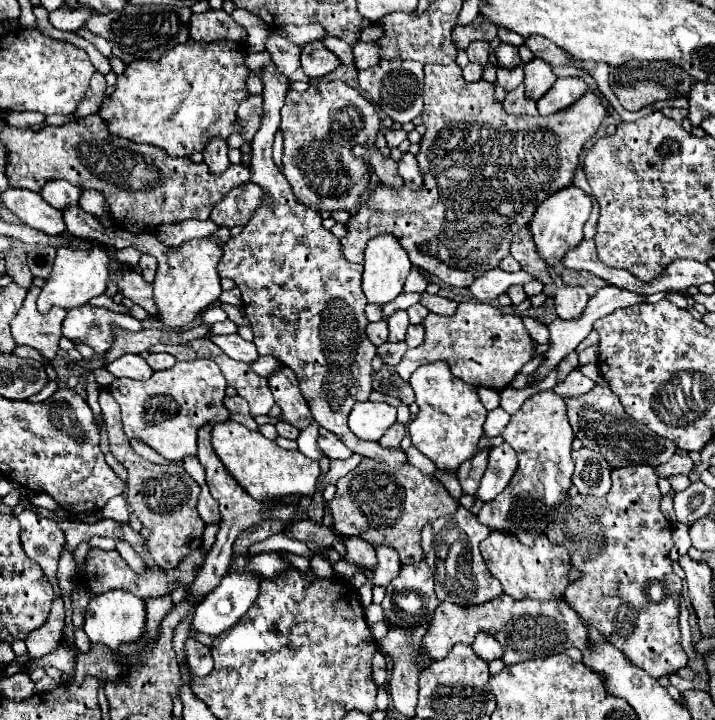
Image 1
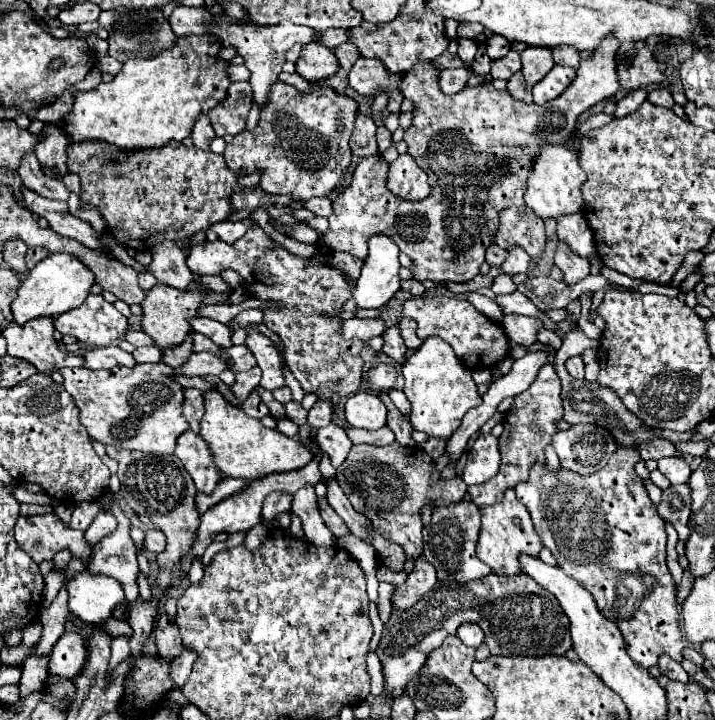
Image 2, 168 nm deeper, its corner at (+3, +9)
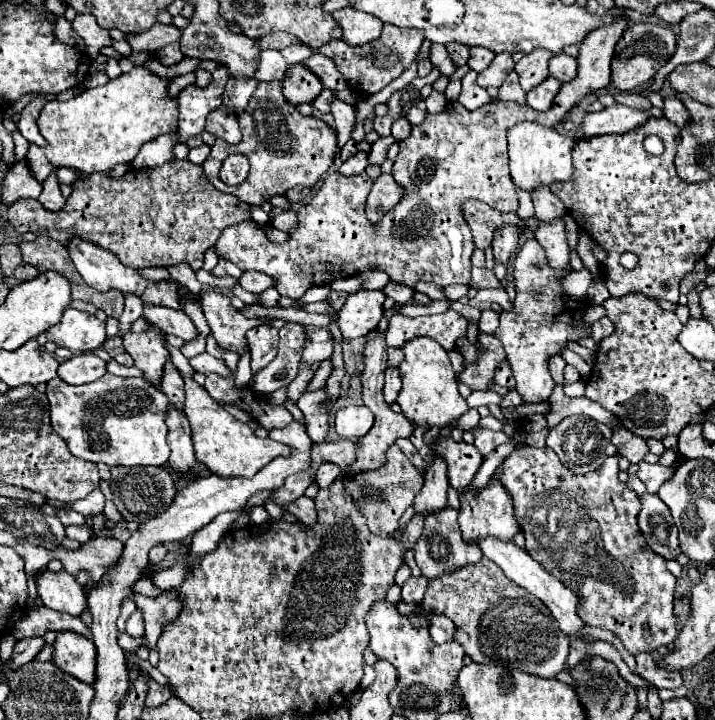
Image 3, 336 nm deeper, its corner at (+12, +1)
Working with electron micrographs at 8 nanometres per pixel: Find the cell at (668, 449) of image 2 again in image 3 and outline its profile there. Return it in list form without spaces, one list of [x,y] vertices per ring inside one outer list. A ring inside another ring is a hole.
[[[614,427],[614,435],[612,435],[612,443],[616,445],[618,453],[624,455],[630,463],[640,463],[644,459],[644,455],[648,453],[648,445],[642,437],[632,435],[626,427]]]

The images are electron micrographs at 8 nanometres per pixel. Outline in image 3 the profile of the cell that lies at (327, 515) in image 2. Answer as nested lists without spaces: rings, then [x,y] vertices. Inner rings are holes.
[[[300,497],[288,505],[284,505],[284,509],[288,513],[292,513],[294,517],[298,517],[300,521],[304,521],[306,525],[314,525],[316,523],[316,509],[314,509],[314,501],[308,497]]]

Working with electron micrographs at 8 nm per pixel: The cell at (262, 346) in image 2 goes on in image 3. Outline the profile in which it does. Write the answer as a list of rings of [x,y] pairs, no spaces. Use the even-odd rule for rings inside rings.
[[[204,289],[198,293],[198,301],[202,305],[204,317],[210,325],[214,339],[236,353],[244,353],[246,347],[246,331],[264,323],[266,319],[248,319],[240,311],[236,311],[230,303],[230,297],[216,289]]]

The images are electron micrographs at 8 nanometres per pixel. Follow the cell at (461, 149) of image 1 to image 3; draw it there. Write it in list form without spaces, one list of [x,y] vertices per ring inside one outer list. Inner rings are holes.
[[[620,9],[608,11],[616,15],[616,21],[610,23],[608,27],[596,27],[596,31],[590,31],[584,37],[584,43],[580,45],[580,55],[578,55],[578,75],[576,79],[564,83],[554,99],[554,105],[550,111],[534,111],[528,105],[518,105],[518,103],[504,103],[504,101],[494,101],[488,103],[476,111],[468,111],[462,107],[458,101],[450,103],[442,113],[430,115],[426,113],[426,121],[418,127],[412,127],[412,133],[408,139],[400,141],[400,151],[394,159],[392,175],[394,181],[404,189],[404,199],[390,209],[390,213],[374,227],[366,221],[364,213],[364,203],[356,203],[356,175],[352,177],[342,177],[340,173],[330,173],[322,187],[318,189],[312,197],[310,203],[300,207],[296,211],[298,225],[296,229],[288,231],[288,241],[286,243],[272,243],[264,229],[254,223],[254,221],[244,221],[238,223],[236,227],[228,227],[222,231],[220,239],[216,241],[214,249],[220,259],[226,259],[240,267],[242,271],[262,271],[268,277],[274,279],[274,287],[278,289],[280,295],[286,295],[290,299],[300,299],[310,287],[314,285],[330,285],[336,279],[346,279],[356,273],[368,271],[368,269],[380,269],[384,271],[392,281],[396,283],[406,283],[412,287],[416,281],[430,281],[440,287],[452,285],[452,283],[470,283],[470,255],[476,249],[472,243],[472,233],[470,227],[462,215],[462,203],[466,199],[480,199],[492,209],[498,211],[516,211],[518,209],[518,199],[516,199],[516,187],[510,179],[508,171],[508,149],[506,149],[506,131],[520,121],[536,121],[546,127],[556,127],[564,119],[564,115],[588,93],[594,93],[610,83],[610,61],[614,55],[614,47],[628,27],[628,17]]]

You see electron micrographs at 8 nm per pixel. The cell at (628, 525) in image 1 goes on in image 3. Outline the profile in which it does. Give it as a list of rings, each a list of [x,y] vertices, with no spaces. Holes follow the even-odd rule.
[[[524,445],[514,449],[502,461],[500,481],[514,499],[514,517],[526,535],[526,551],[542,563],[542,567],[560,579],[578,595],[578,615],[586,625],[608,629],[616,633],[624,647],[636,655],[642,651],[658,649],[660,645],[670,645],[676,639],[676,621],[672,613],[674,583],[676,577],[666,569],[666,559],[656,555],[646,547],[636,515],[640,513],[638,495],[618,481],[618,457],[608,457],[596,471],[586,475],[574,475],[568,471],[558,455],[548,449],[534,449]],[[558,527],[574,527],[576,535],[586,535],[590,541],[578,543],[576,539],[558,543]]]

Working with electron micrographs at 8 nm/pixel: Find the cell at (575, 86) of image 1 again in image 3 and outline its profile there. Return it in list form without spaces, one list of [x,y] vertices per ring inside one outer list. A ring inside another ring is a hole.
[[[548,77],[544,83],[540,83],[538,87],[534,87],[532,91],[528,91],[528,99],[526,103],[536,109],[536,111],[548,111],[552,107],[552,101],[560,89],[560,81],[554,77]]]

